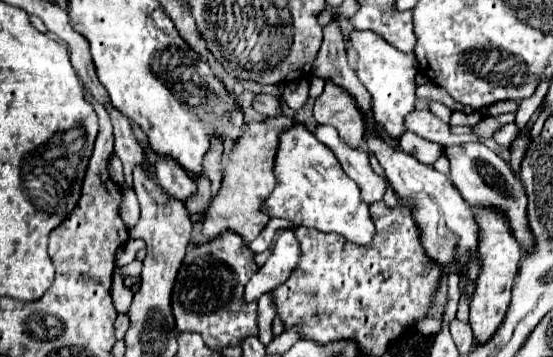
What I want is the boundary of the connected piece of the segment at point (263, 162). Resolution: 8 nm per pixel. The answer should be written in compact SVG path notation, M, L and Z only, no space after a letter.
M272 116L264 118L262 122L246 122L244 134L232 144L228 152L228 162L224 168L224 180L202 214L202 234L208 240L214 240L226 232L234 232L246 242L252 242L268 224L268 216L260 210L260 204L270 196L270 192L276 186L274 180L274 156L278 150L278 136L282 128L288 128L292 124L290 116Z

